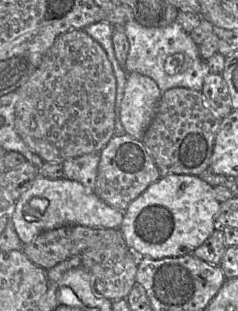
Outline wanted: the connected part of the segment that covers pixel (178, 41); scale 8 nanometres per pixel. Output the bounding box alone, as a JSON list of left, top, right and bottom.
[123,20,209,93]

